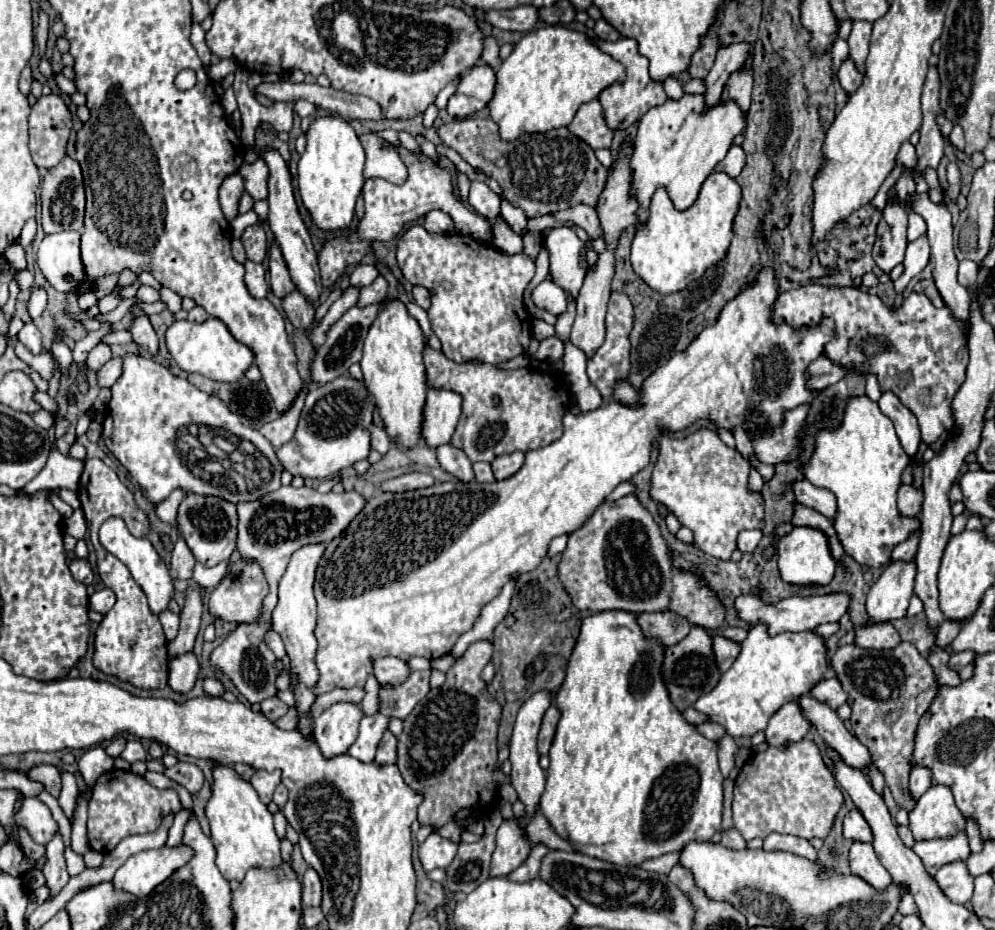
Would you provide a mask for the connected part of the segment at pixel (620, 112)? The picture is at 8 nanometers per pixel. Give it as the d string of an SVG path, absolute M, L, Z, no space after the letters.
M620 38L616 42L596 40L596 44L600 44L600 48L604 52L608 52L612 58L616 58L618 62L622 62L626 66L626 80L624 80L624 84L612 84L598 98L602 108L604 108L604 116L608 120L608 126L612 130L626 130L632 122L640 120L650 108L654 108L658 104L664 104L664 100L668 96L666 96L662 84L650 78L650 74L648 74L648 60L644 56L640 56L638 42L634 38Z

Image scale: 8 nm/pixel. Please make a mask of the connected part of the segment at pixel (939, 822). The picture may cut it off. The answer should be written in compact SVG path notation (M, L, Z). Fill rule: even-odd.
M930 786L916 802L916 808L908 814L910 828L916 840L948 838L964 830L966 818L958 810L948 786Z

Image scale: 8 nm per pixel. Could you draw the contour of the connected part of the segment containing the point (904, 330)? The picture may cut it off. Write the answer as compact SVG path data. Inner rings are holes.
M818 284L782 292L774 308L774 320L792 326L816 324L822 316L832 316L838 332L838 338L826 344L824 354L830 360L848 364L848 370L854 366L864 374L876 374L882 392L896 392L900 402L918 418L922 442L932 444L952 428L948 402L964 382L968 364L964 320L958 320L946 306L936 308L924 294L916 292L904 300L900 310L892 312L874 294L858 288L828 288ZM936 392L942 394L940 402L932 402Z

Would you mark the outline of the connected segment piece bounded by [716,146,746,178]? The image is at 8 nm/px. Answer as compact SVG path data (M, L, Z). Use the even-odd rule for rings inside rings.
M732 146L732 148L728 150L726 158L724 158L724 160L722 160L722 162L716 166L716 170L726 172L728 176L736 178L736 176L740 174L742 166L744 166L744 160L746 160L746 156L744 156L744 152L740 150L740 146Z

